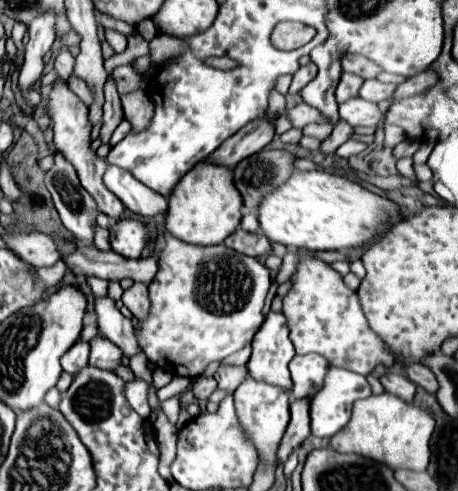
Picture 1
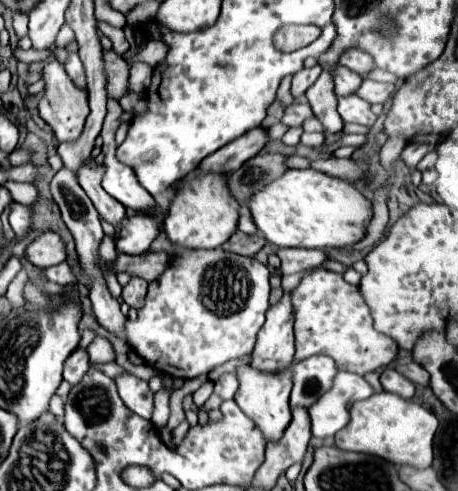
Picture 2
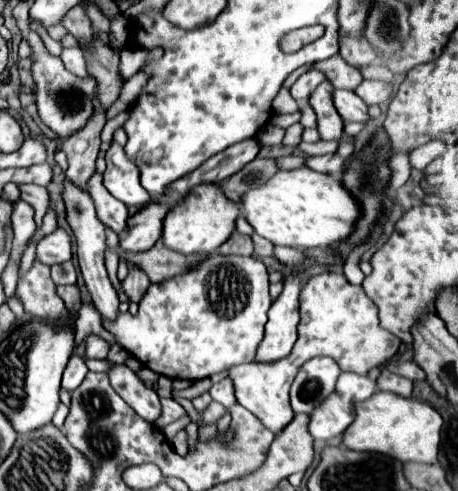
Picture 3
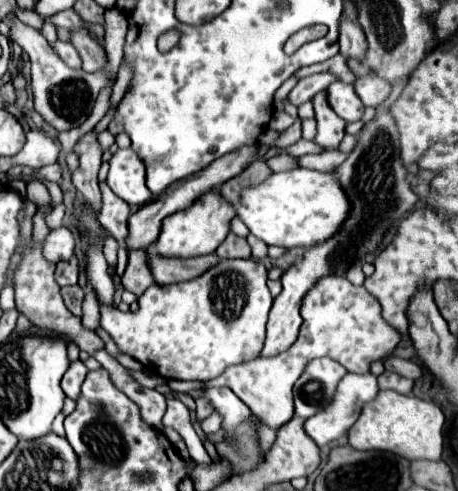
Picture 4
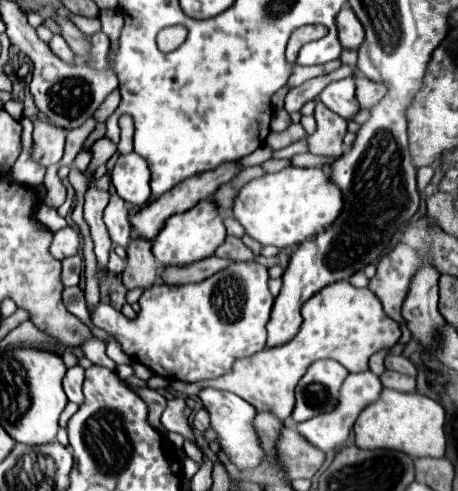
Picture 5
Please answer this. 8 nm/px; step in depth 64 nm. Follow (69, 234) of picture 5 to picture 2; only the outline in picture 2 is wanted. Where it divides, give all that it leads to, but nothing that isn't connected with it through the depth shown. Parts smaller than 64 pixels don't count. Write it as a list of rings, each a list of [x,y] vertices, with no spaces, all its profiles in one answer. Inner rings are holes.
[[[44,232],[38,240],[34,240],[26,250],[28,260],[38,268],[48,268],[64,262],[68,258],[66,244],[60,234]]]

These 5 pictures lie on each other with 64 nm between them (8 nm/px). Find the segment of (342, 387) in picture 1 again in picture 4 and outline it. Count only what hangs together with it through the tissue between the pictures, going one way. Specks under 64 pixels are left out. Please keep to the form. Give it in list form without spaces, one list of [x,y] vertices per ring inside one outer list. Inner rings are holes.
[[[366,372],[366,374],[346,374],[340,384],[338,384],[338,390],[334,394],[334,400],[332,404],[328,404],[328,408],[324,408],[324,412],[318,412],[316,416],[308,418],[304,422],[304,430],[306,434],[318,444],[318,446],[326,446],[342,436],[348,434],[350,426],[358,420],[360,416],[360,410],[366,402],[372,402],[376,396],[378,396],[380,388],[378,388],[378,380],[372,372]]]

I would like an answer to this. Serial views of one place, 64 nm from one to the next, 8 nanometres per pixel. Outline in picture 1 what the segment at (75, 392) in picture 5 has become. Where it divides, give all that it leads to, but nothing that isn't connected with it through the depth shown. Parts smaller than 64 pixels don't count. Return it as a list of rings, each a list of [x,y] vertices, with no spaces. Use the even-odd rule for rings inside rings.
[[[78,340],[74,344],[74,348],[70,348],[66,356],[62,356],[62,368],[64,368],[64,372],[68,372],[74,378],[84,366],[88,366],[88,352],[90,352],[88,342]]]

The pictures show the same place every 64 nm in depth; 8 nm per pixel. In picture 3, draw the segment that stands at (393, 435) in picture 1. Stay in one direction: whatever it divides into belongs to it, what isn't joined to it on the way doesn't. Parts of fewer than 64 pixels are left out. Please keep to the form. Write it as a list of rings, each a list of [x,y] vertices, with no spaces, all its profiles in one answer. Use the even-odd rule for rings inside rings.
[[[376,392],[372,398],[356,404],[356,418],[350,424],[350,428],[344,432],[344,446],[350,450],[360,450],[360,452],[380,452],[380,454],[392,456],[402,462],[434,464],[434,462],[438,462],[440,428],[442,428],[442,416],[428,402],[404,398],[404,396],[398,396],[392,392]]]

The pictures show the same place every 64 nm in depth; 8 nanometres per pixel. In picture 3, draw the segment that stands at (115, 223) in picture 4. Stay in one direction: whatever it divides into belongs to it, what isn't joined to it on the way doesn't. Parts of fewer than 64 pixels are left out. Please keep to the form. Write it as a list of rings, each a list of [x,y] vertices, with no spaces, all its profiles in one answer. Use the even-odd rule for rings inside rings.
[[[94,174],[90,178],[88,192],[96,204],[96,212],[98,212],[100,222],[106,228],[112,228],[116,234],[120,234],[124,230],[126,220],[128,220],[128,208],[120,200],[112,198],[112,194],[104,188],[100,174]]]

